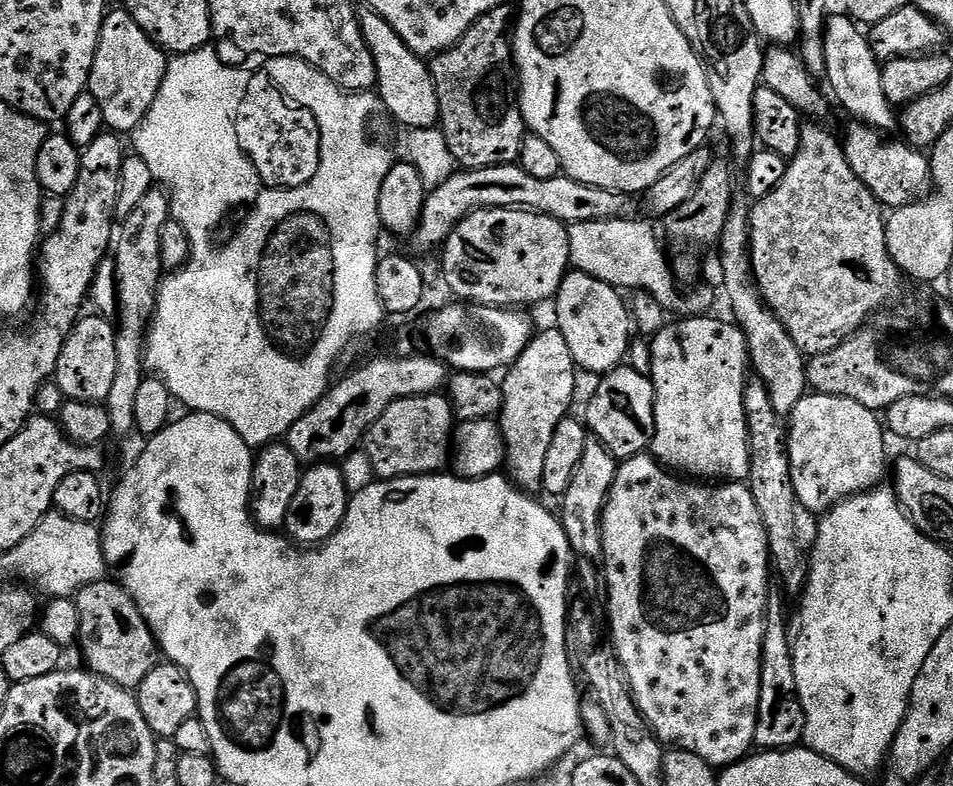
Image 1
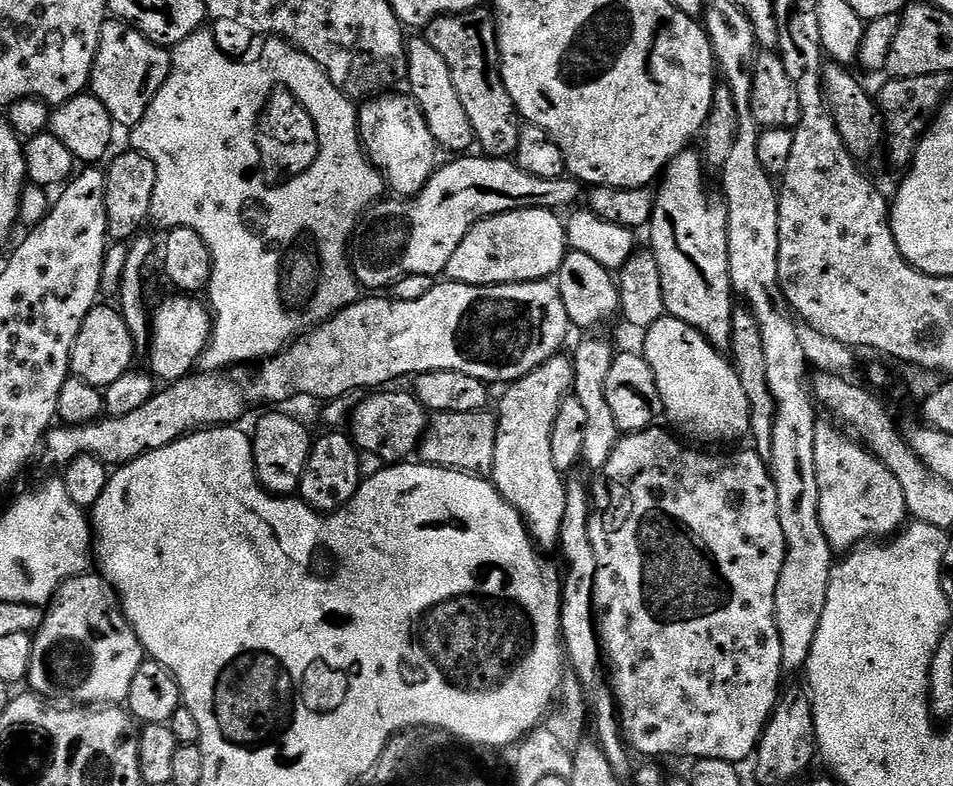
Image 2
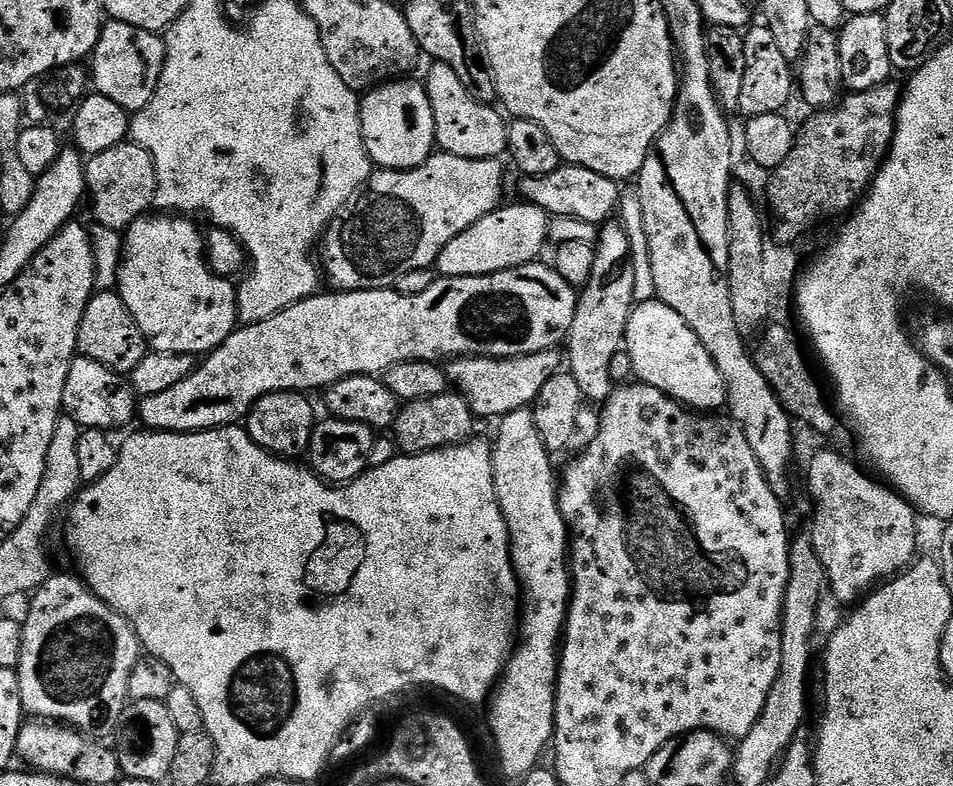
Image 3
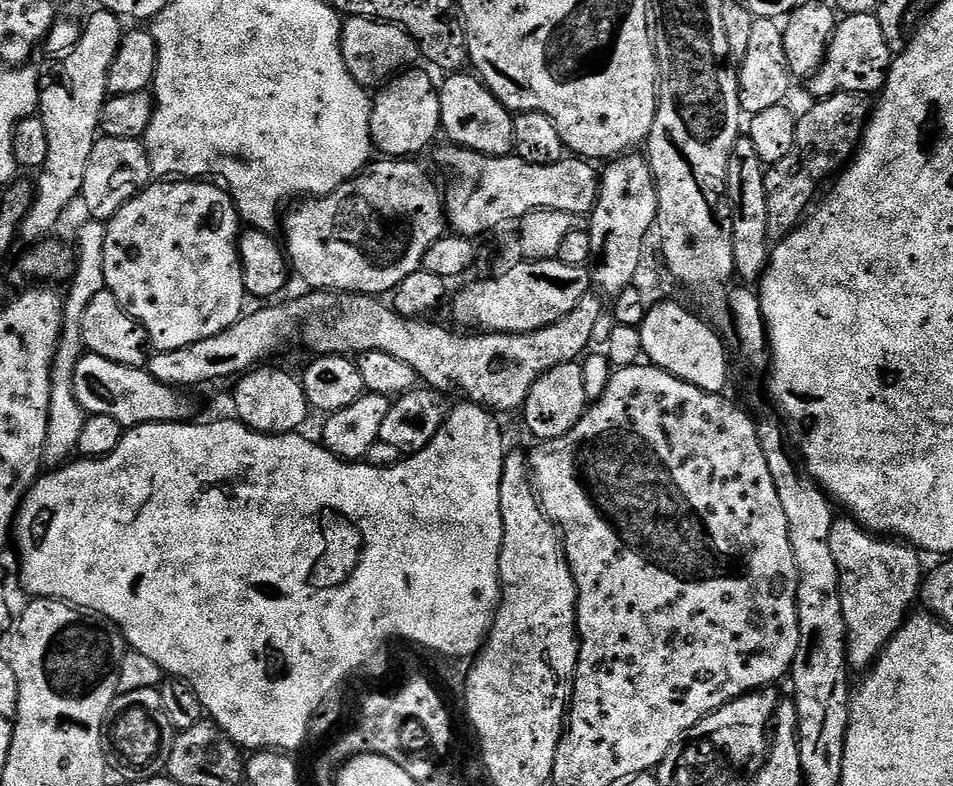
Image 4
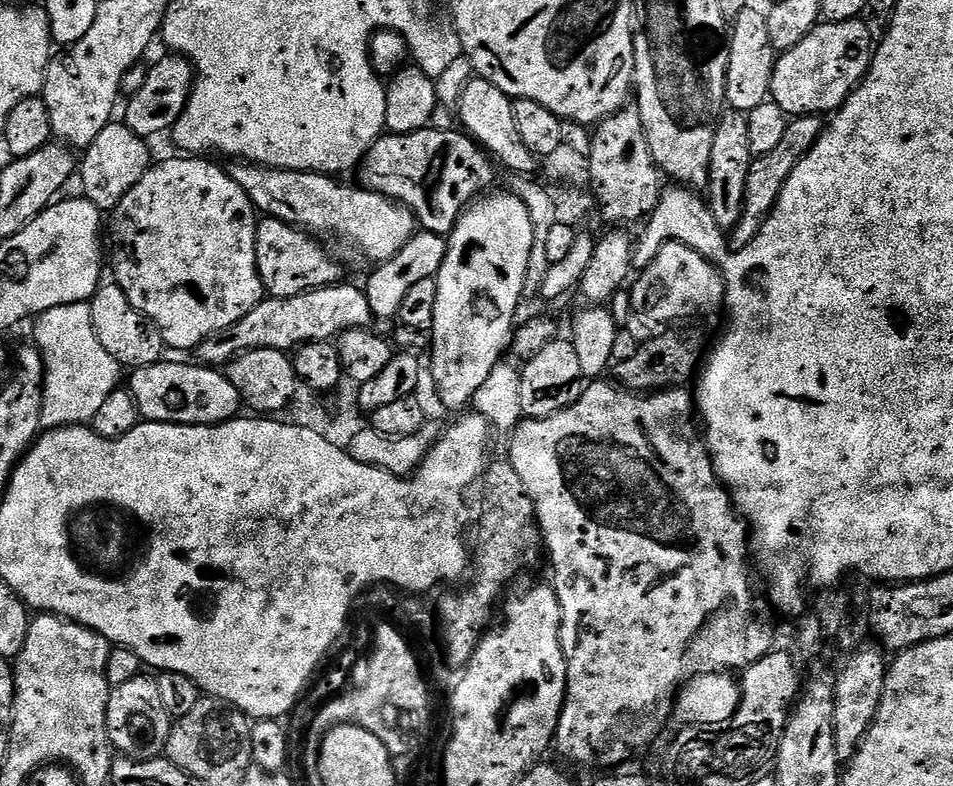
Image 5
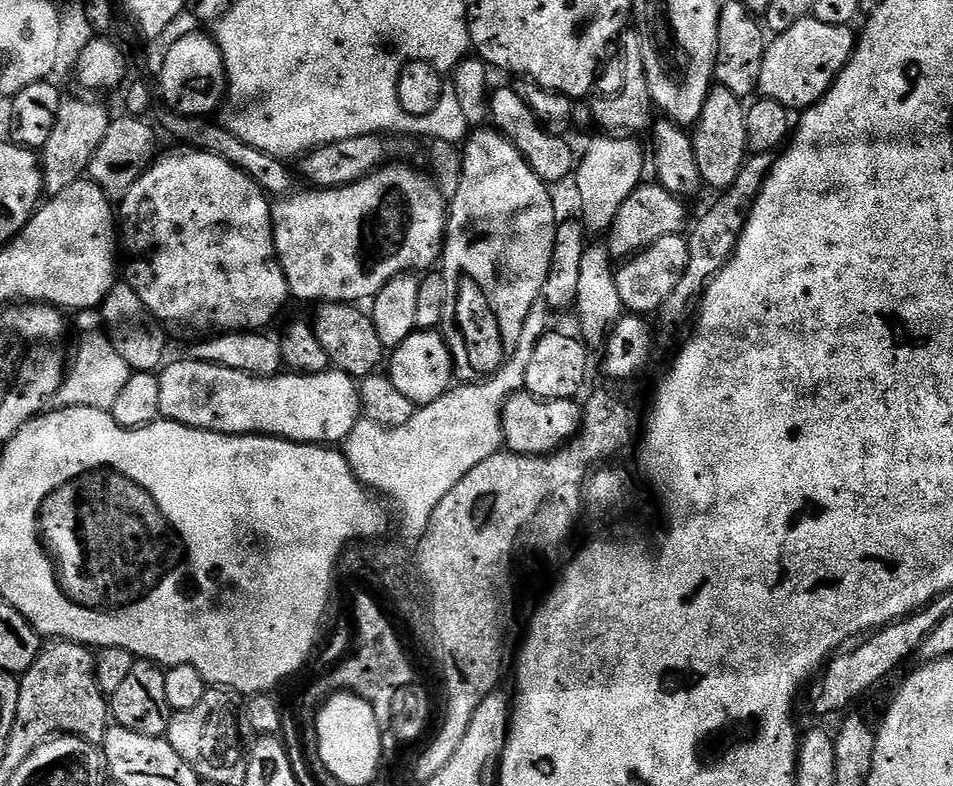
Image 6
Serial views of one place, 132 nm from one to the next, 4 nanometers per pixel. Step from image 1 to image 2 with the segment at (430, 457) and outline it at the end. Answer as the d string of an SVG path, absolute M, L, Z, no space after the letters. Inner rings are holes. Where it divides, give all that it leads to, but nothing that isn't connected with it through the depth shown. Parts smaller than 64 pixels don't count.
M372 390L365 400L355 401L350 417L350 435L353 444L359 451L370 451L378 454L385 465L391 466L409 459L417 451L420 437L427 427L426 410L411 391L388 392L392 390Z

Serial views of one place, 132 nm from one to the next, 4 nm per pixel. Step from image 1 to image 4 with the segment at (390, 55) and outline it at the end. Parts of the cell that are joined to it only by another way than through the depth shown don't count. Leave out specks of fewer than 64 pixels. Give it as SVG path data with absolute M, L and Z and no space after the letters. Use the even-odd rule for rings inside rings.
M461 70L455 74L445 75L444 84L442 80L439 85L440 126L443 135L451 143L461 144L463 148L469 148L487 156L513 155L513 113L505 108L497 96L485 86L483 80L472 74L467 76L466 73L467 71Z

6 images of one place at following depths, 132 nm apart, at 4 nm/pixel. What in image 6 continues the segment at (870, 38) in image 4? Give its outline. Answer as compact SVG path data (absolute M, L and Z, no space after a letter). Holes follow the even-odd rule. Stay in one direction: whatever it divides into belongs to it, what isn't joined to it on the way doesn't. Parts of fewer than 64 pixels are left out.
M811 15L794 22L790 30L775 33L764 50L759 95L789 110L815 106L850 62L858 39L852 30L847 24L827 24Z

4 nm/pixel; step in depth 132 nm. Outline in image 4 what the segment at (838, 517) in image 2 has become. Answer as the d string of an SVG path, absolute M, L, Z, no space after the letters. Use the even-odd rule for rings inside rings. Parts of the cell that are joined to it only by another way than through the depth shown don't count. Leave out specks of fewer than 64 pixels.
M837 519L830 530L830 554L834 554L834 562L840 575L840 605L842 618L846 622L846 642L848 643L849 669L871 669L880 658L880 653L895 636L899 628L904 627L904 621L909 615L908 607L917 603L920 595L920 585L926 575L925 569L920 569L921 553L904 542L892 538L881 538L867 528L860 527L855 520Z

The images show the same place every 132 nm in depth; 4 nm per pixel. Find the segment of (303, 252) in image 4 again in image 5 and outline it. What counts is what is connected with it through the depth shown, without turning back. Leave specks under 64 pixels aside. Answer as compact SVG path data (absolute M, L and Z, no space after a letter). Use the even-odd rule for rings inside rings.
M237 159L229 164L232 165L227 165L226 171L246 190L257 213L278 218L317 238L333 236L357 248L369 260L369 265L379 266L393 260L418 231L418 221L411 208L355 183L339 184L335 175L269 168Z

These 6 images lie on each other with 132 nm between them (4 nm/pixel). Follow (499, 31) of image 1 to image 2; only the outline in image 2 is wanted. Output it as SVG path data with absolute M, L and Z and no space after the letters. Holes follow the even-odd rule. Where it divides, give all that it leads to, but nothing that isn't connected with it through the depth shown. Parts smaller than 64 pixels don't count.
M479 11L454 12L446 16L438 16L426 25L426 38L438 54L446 62L450 70L450 78L454 82L454 90L458 94L458 102L462 106L464 116L468 119L468 127L472 130L475 143L480 144L479 151L492 158L508 158L516 151L517 136L521 125L518 121L516 107L512 104L510 94L502 82L499 71L494 70L494 64L488 61L488 52L484 49L484 20Z

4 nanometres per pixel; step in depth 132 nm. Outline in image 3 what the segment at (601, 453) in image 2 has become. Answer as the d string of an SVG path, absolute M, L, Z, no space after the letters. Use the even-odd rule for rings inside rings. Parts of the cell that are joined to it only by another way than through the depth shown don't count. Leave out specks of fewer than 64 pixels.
M609 222L599 229L594 245L596 258L585 288L577 297L574 322L571 324L566 349L568 371L578 382L585 399L592 404L602 404L612 393L614 384L610 362L623 347L625 330L634 301L634 266L630 260L630 238L619 223Z

